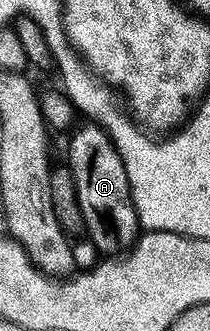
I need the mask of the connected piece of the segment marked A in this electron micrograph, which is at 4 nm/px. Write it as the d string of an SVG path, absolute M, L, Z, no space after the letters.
M96 122L83 124L68 137L70 140L67 167L73 173L87 239L97 247L98 253L106 257L116 256L132 246L139 235L137 211L129 189L127 170L123 166L123 158L119 158L119 150L105 129Z

